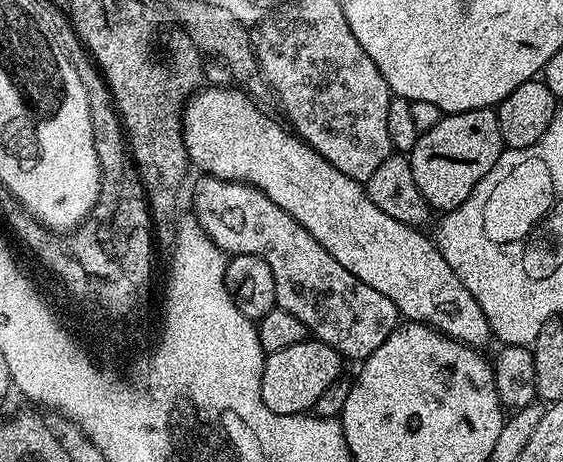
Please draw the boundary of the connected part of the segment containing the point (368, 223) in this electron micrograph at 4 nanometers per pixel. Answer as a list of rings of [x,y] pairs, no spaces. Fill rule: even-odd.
[[[210,84],[205,88],[199,89],[186,103],[185,110],[182,111],[182,131],[184,132],[184,144],[187,148],[187,156],[189,161],[202,169],[203,175],[211,178],[223,178],[229,182],[247,182],[249,186],[255,186],[260,192],[264,192],[264,196],[268,196],[268,200],[272,200],[272,204],[280,204],[280,208],[284,208],[284,212],[288,212],[288,216],[292,216],[292,220],[296,220],[296,224],[300,224],[304,228],[308,228],[308,232],[312,232],[312,236],[316,240],[316,244],[320,244],[324,248],[328,248],[328,252],[332,252],[332,256],[336,256],[339,264],[344,264],[344,268],[348,268],[348,272],[352,272],[352,276],[356,276],[356,280],[364,280],[364,284],[368,284],[368,288],[376,288],[376,292],[388,296],[388,300],[392,300],[392,304],[398,306],[399,315],[403,319],[412,322],[422,322],[425,326],[431,326],[433,330],[440,331],[450,338],[454,338],[457,342],[463,342],[466,346],[482,348],[486,341],[491,341],[490,325],[484,316],[484,312],[480,308],[480,304],[476,304],[476,300],[468,292],[468,288],[464,288],[464,284],[460,280],[460,276],[456,276],[456,272],[452,272],[452,268],[448,264],[448,260],[444,260],[444,256],[438,251],[435,239],[433,237],[425,238],[421,233],[421,229],[408,226],[399,220],[394,220],[387,213],[382,212],[369,199],[366,194],[366,187],[363,183],[358,182],[355,178],[344,176],[344,172],[340,172],[337,168],[327,160],[323,154],[316,152],[310,147],[302,137],[297,133],[285,130],[280,123],[268,115],[262,114],[263,107],[259,105],[254,98],[250,97],[246,91],[241,88],[233,88],[226,84]]]

